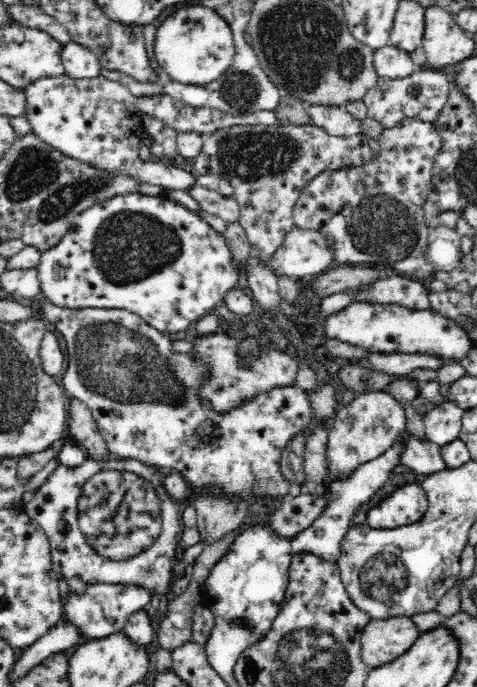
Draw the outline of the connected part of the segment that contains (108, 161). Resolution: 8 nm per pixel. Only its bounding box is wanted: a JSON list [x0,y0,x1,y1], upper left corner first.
[25,74,197,190]

